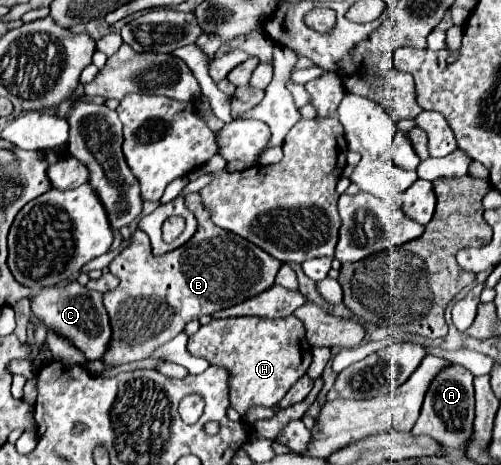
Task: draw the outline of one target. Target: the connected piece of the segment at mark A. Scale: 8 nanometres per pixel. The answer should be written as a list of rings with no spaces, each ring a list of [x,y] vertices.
[[[447,367],[441,371],[431,383],[421,415],[411,429],[411,435],[429,435],[437,443],[445,447],[467,449],[473,437],[473,421],[475,421],[475,397],[473,397],[473,373],[465,367]]]

